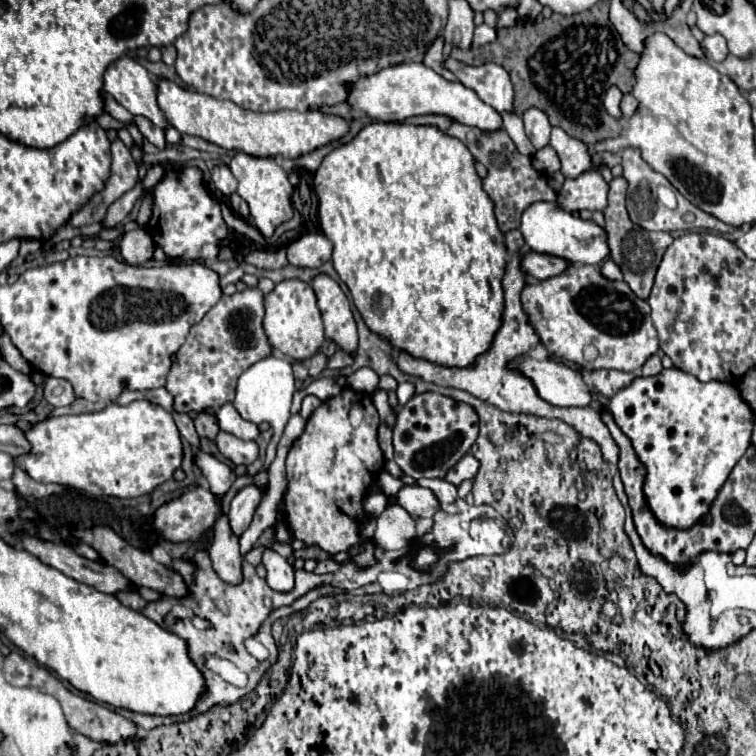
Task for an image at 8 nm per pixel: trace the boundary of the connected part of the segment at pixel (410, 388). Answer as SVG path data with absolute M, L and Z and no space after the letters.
M400 383L396 389L396 395L398 395L398 407L404 407L410 401L410 397L414 395L414 385L412 383Z

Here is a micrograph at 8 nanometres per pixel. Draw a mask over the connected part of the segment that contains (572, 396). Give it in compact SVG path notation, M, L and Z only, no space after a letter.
M520 357L512 363L520 369L538 389L538 395L558 407L586 407L592 401L592 389L584 383L578 369L572 369L560 361L536 361L532 357Z

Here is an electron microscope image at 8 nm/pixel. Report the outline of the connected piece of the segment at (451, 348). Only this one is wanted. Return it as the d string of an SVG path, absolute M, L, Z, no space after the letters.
M370 123L364 127L350 143L342 145L340 149L334 149L320 165L320 169L313 175L313 190L319 201L318 219L324 235L334 245L332 263L338 273L338 277L348 285L352 301L360 315L364 317L368 329L376 333L378 337L386 339L394 349L406 351L408 355L416 359L426 359L436 365L444 367L460 367L466 369L468 365L476 363L476 357L480 353L486 353L492 345L492 337L498 333L502 325L502 313L504 313L504 289L502 279L506 271L506 245L504 235L498 229L496 217L494 217L494 205L488 193L482 189L482 181L476 175L474 159L468 151L468 147L442 133L436 127L418 127L418 125L406 125L406 123Z

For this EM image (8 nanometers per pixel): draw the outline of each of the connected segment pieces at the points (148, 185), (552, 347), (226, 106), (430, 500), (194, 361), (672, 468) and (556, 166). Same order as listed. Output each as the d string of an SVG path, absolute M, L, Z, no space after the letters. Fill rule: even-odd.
M154 165L154 167L148 171L148 177L144 177L144 189L152 189L162 177L164 177L164 169L162 169L160 165Z
M572 265L562 275L538 283L528 283L522 291L522 305L530 317L530 323L540 335L542 345L552 355L578 363L584 371L618 369L634 373L642 369L642 365L658 351L658 337L650 319L650 305L646 301L640 301L640 297L636 297L624 281L608 281L592 265ZM586 345L594 345L598 349L598 357L594 361L584 359L582 351Z
M162 79L158 83L158 105L166 113L172 127L180 133L188 133L210 141L228 151L238 149L252 157L276 157L282 155L286 159L296 159L314 149L320 149L350 131L350 125L344 117L314 111L274 111L274 113L254 113L238 107L232 101L216 99L210 95L202 95L189 88L178 87L172 81Z
M404 485L396 497L396 503L404 507L416 521L416 537L421 537L432 528L433 516L438 511L438 499L430 489L418 485Z
M246 289L242 293L234 295L222 295L222 299L204 315L204 319L196 325L192 325L184 345L176 353L176 361L170 367L170 373L166 377L166 391L174 397L174 411L188 413L188 411L198 411L204 413L214 407L222 407L224 403L230 403L234 399L234 387L240 377L240 373L260 361L260 357L268 357L272 353L264 329L262 329L262 317L264 317L264 295L262 291Z
M676 367L664 369L656 377L636 377L612 397L608 411L612 411L616 425L632 441L632 447L646 469L644 495L650 511L658 523L668 529L690 529L710 511L710 505L726 483L732 467L750 445L754 417L750 405L742 399L740 389L732 389L732 385L720 381L702 383Z
M546 145L544 149L536 151L534 157L532 157L532 167L540 173L554 173L554 171L560 171L560 159L558 159L558 153Z

